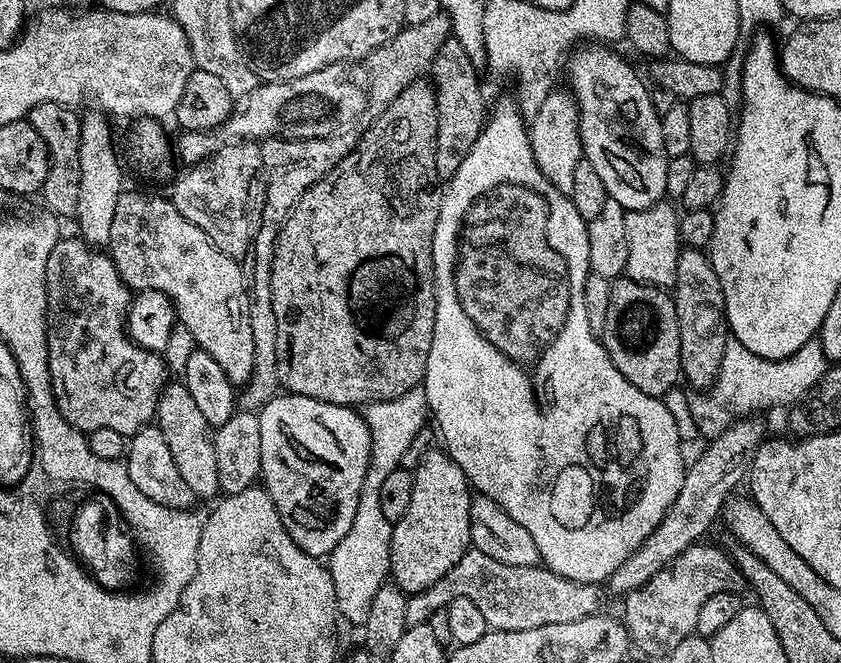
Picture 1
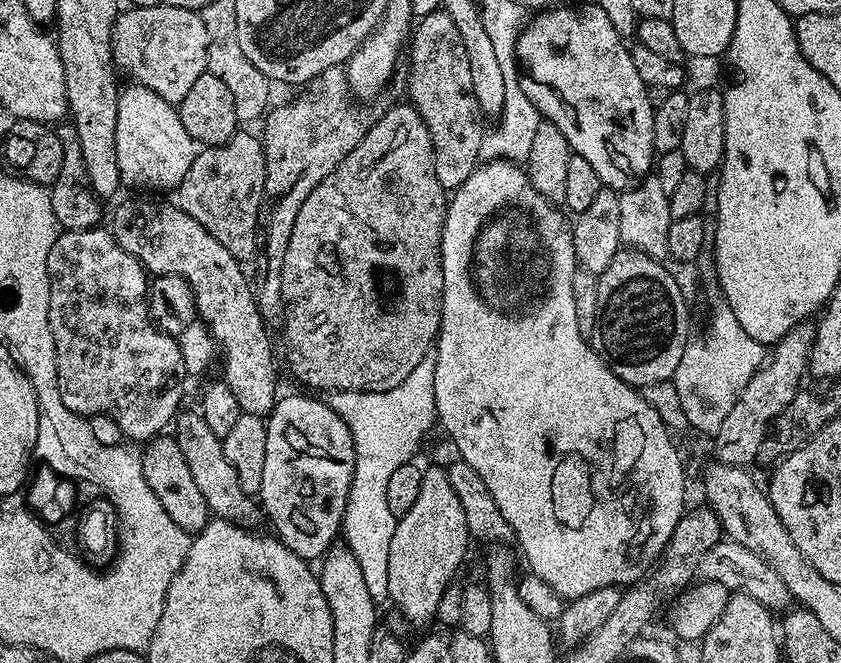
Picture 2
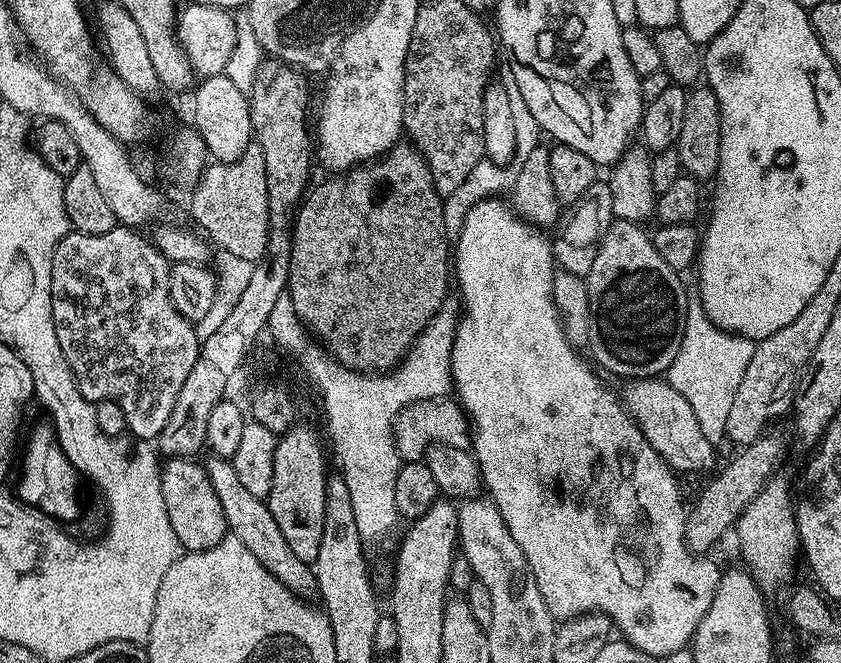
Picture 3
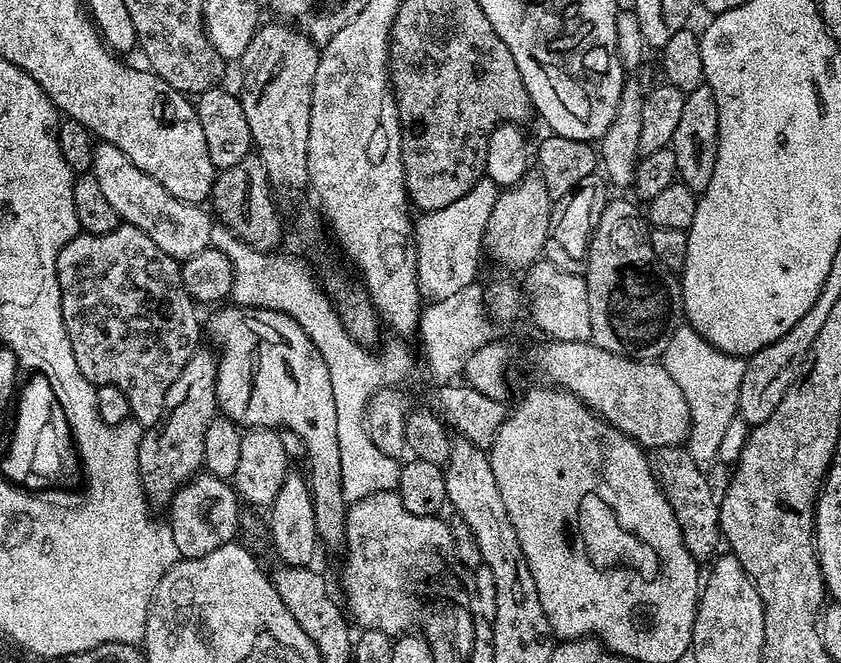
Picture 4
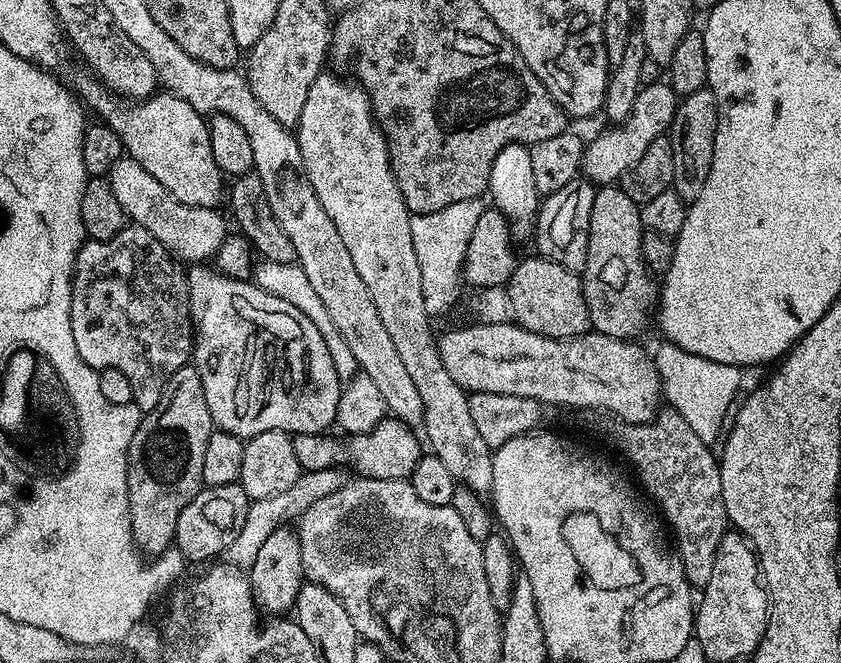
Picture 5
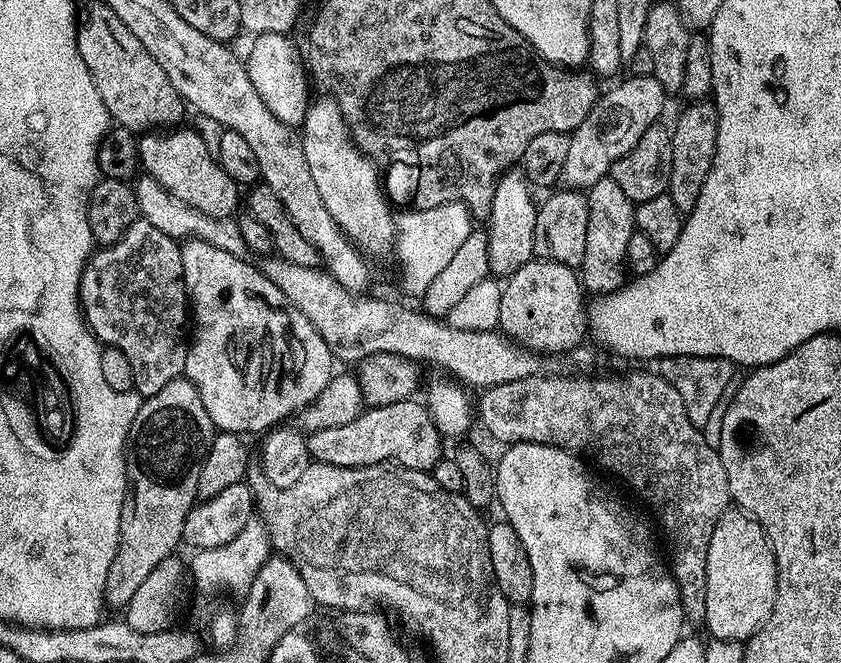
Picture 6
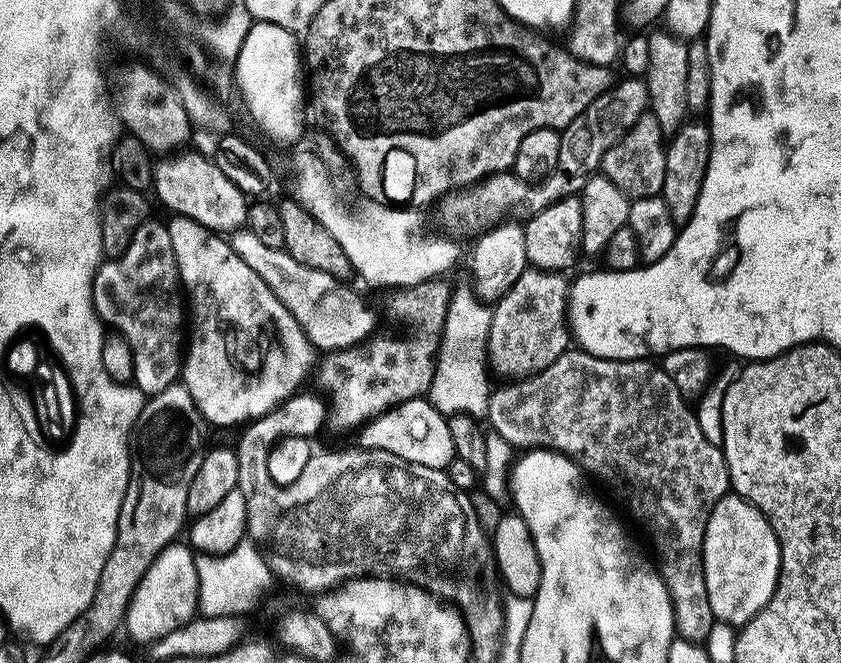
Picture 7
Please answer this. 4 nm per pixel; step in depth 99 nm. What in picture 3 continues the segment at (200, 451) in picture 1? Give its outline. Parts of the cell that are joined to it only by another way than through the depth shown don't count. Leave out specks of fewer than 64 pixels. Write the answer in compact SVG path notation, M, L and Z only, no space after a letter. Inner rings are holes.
M209 455L206 460L210 486L214 486L214 494L218 494L218 502L222 502L222 514L226 514L226 526L282 586L286 586L296 596L308 598L316 592L316 573L313 565L307 560L298 558L294 550L290 550L290 545L286 543L286 538L282 530L278 530L278 522L274 522L274 514L270 514L267 503L261 497L250 494L246 486L242 486L242 481L238 479L238 474L234 470L231 459Z

